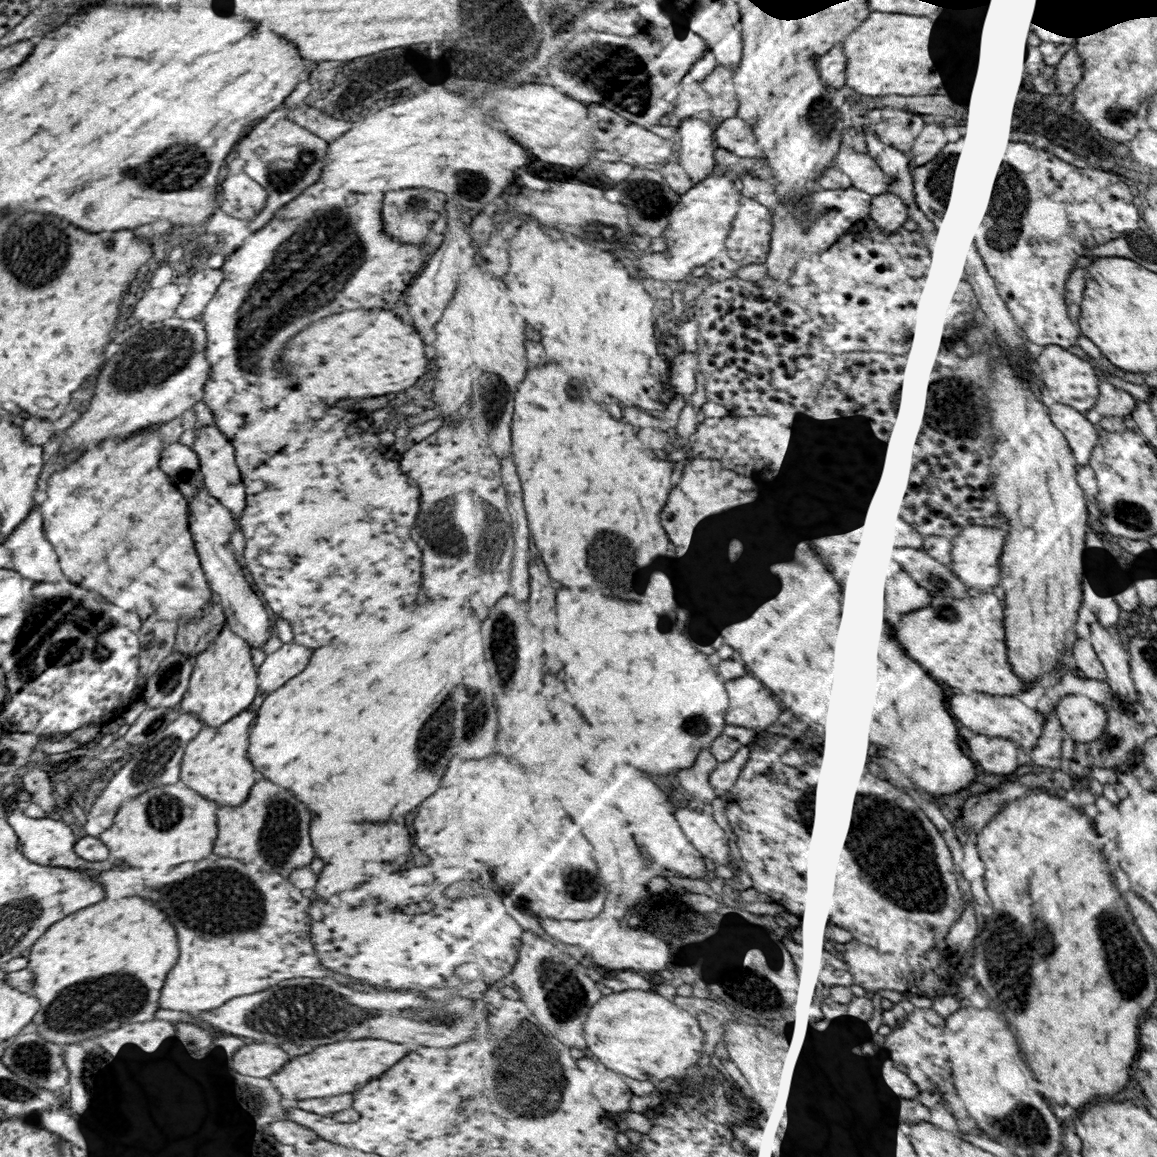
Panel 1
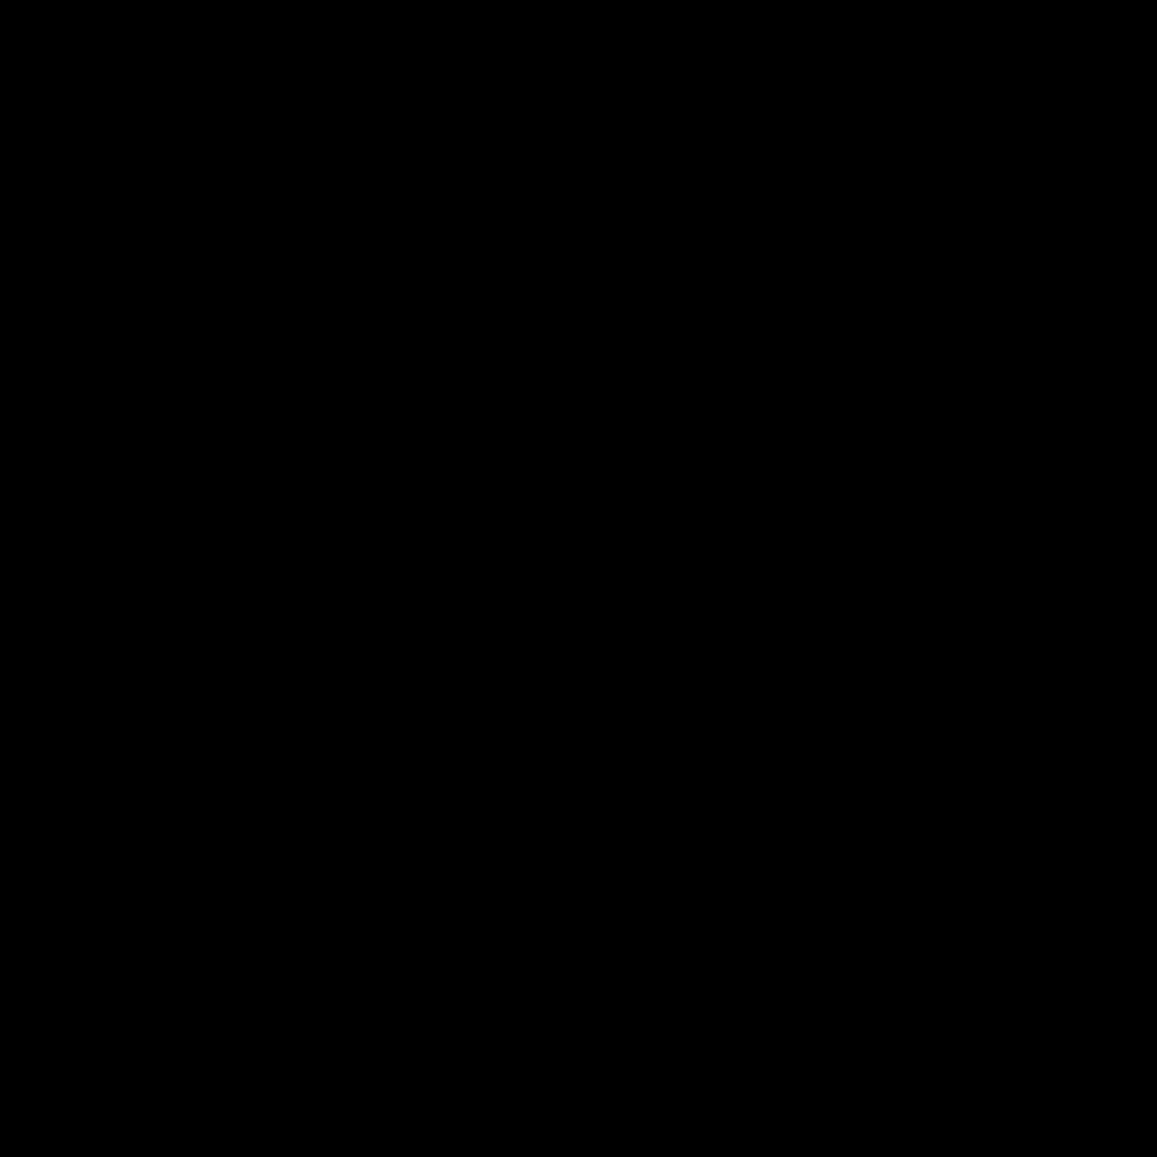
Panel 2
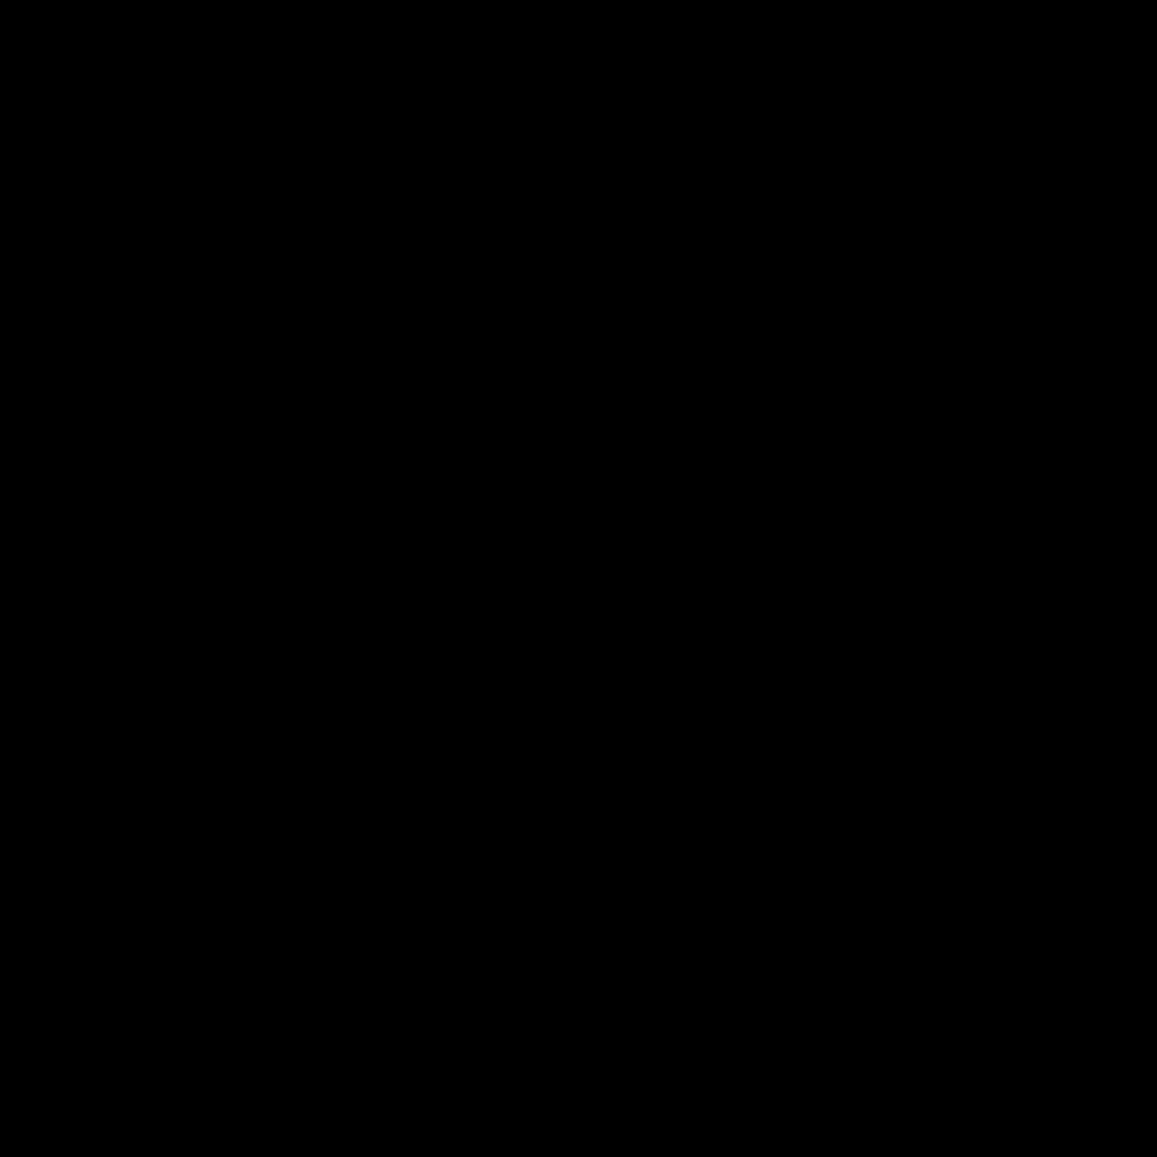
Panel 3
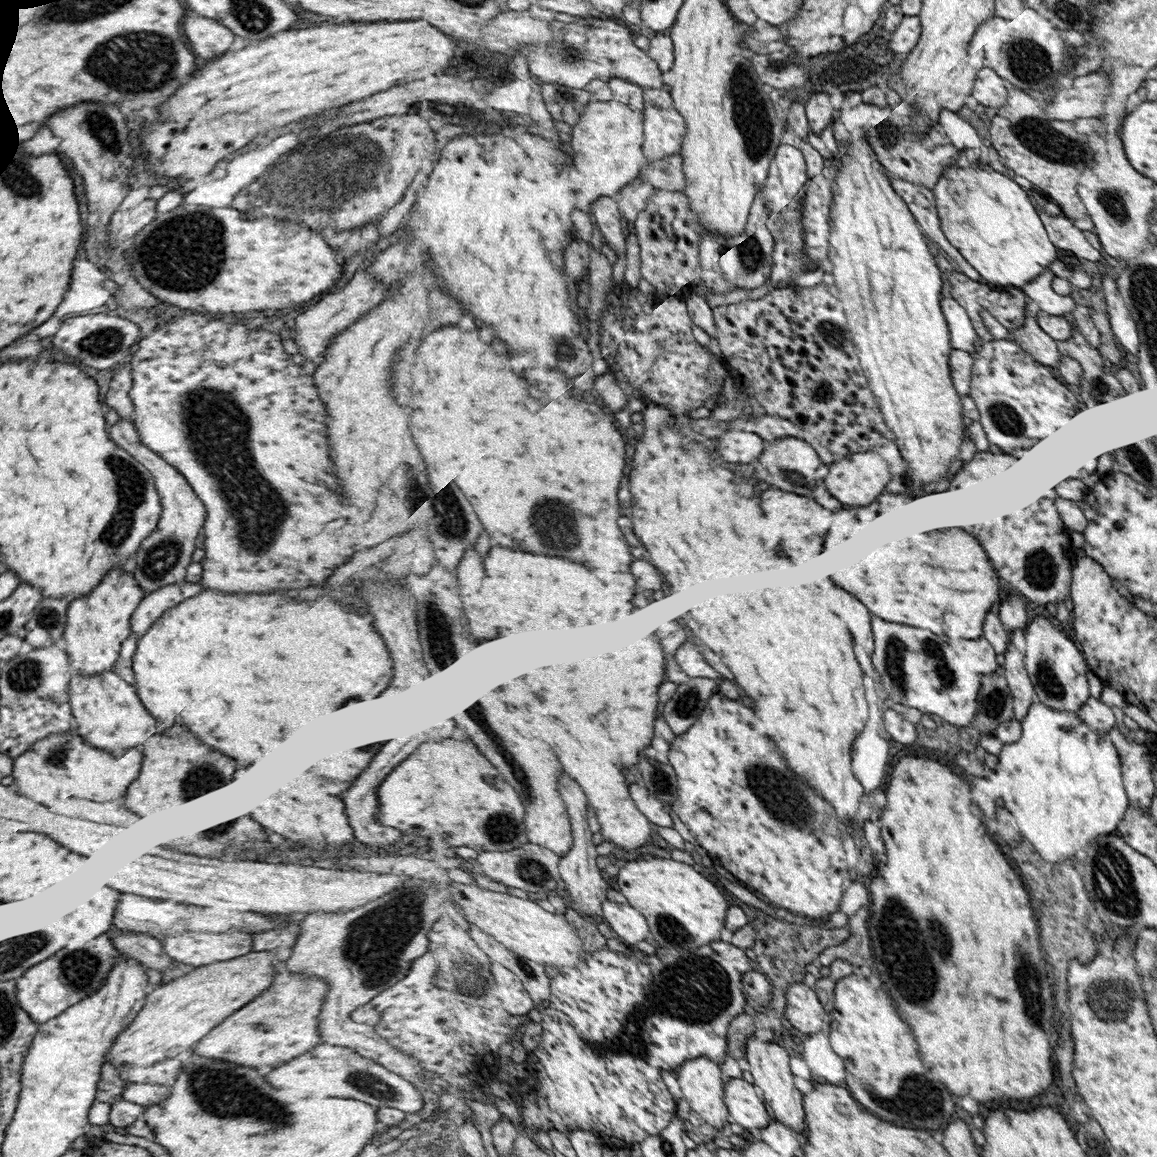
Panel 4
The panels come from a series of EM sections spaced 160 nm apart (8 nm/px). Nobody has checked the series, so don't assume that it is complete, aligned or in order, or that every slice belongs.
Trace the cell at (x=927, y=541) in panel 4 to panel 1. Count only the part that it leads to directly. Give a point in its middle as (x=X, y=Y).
(x=964, y=642)

